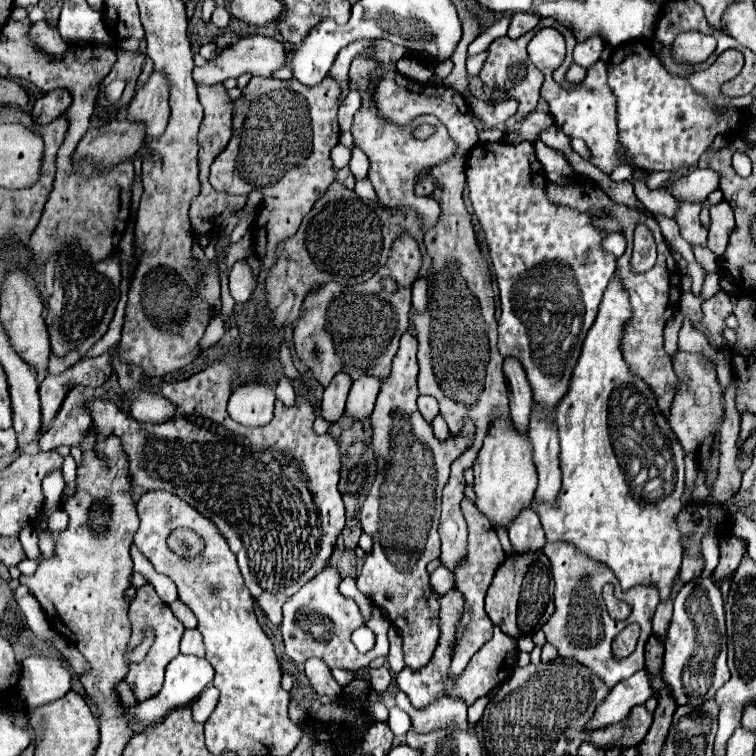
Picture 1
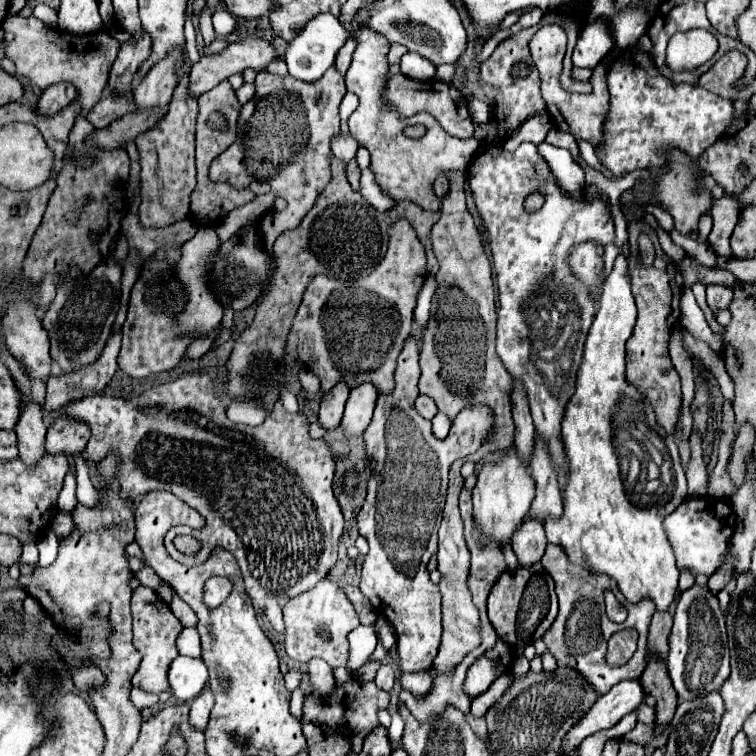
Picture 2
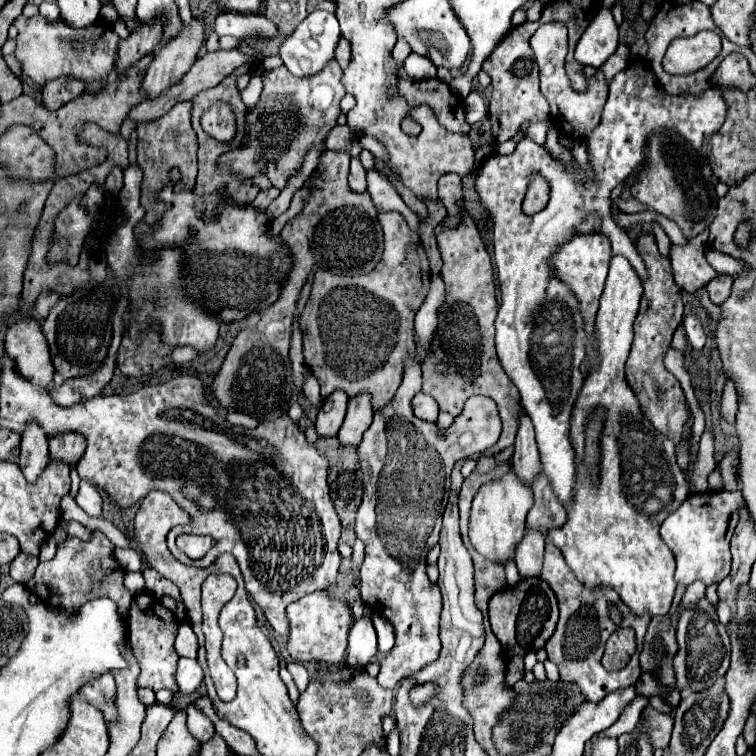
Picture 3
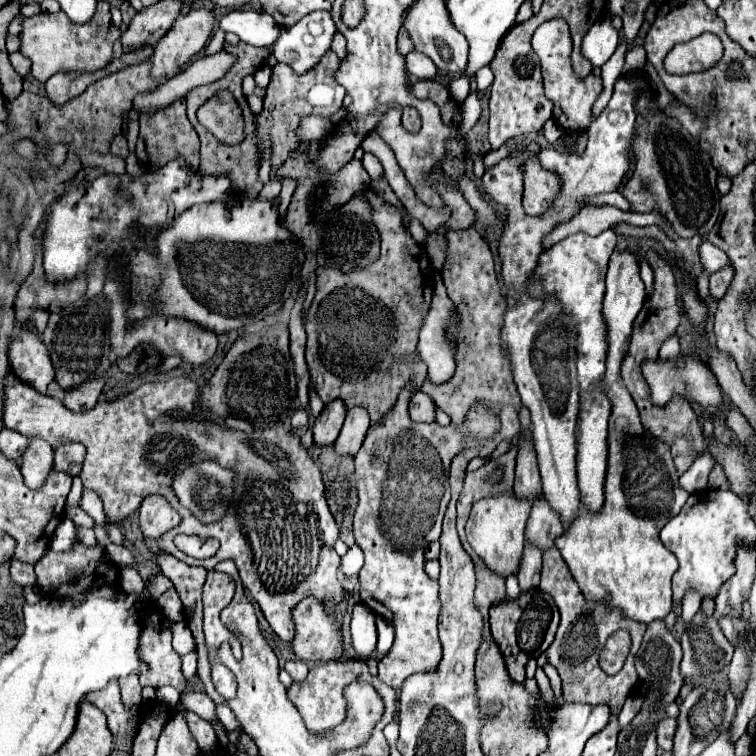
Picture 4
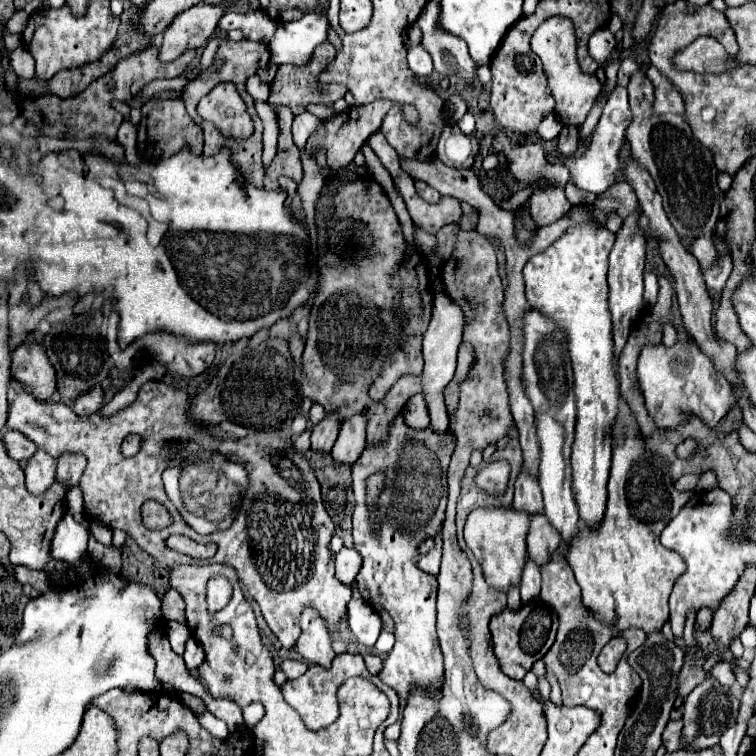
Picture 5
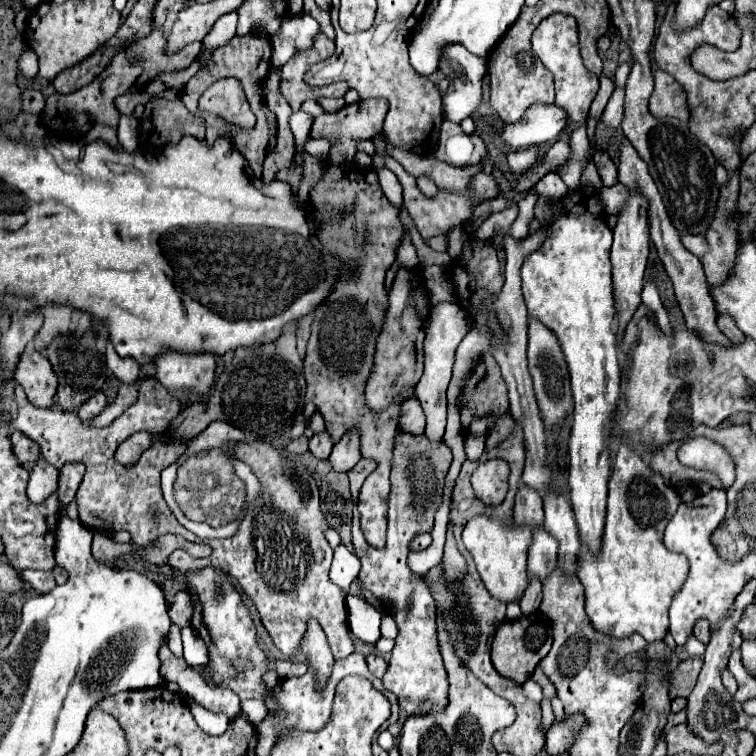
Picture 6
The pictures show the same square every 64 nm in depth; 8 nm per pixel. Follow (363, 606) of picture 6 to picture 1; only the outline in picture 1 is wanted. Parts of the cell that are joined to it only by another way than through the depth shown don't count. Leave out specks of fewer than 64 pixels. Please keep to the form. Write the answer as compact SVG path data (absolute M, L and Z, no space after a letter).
M360 626L352 632L352 642L360 654L374 648L374 632L368 626Z

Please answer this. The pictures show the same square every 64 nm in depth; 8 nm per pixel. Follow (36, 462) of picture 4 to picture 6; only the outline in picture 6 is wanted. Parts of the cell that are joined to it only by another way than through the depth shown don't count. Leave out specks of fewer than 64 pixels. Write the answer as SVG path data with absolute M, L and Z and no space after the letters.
M44 458L36 460L34 468L30 470L30 480L28 480L28 490L26 490L30 502L42 504L56 490L58 490L58 470L46 464Z

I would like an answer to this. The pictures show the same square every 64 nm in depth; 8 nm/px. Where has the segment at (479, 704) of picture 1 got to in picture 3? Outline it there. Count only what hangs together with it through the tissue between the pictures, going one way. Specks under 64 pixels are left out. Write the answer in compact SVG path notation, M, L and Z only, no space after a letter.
M520 580L514 590L502 590L490 600L490 624L492 632L502 644L508 660L506 684L514 684L524 678L524 654L528 650L540 650L550 640L558 622L558 602L554 592L542 580Z

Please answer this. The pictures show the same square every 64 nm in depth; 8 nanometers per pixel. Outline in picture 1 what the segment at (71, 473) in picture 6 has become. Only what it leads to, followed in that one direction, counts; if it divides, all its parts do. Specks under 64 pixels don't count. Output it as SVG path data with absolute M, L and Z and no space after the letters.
M74 388L62 408L58 410L52 426L40 438L40 450L56 450L58 446L82 446L84 438L90 434L92 418L84 408L82 388Z

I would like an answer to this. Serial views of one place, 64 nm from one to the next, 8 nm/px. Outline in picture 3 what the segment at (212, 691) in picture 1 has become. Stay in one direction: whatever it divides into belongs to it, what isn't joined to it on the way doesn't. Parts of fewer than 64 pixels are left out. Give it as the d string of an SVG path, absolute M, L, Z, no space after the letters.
M188 706L188 730L198 742L208 742L214 736L214 726L212 722L194 706Z

